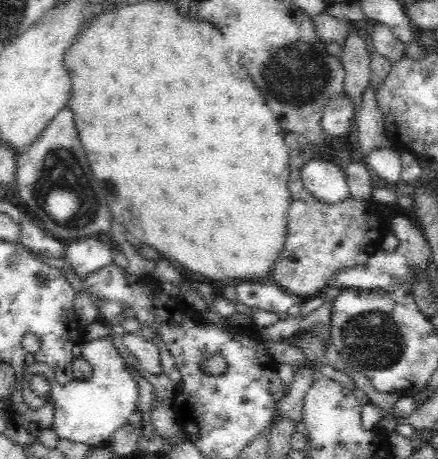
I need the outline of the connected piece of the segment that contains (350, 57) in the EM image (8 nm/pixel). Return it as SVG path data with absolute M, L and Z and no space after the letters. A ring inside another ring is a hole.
M357 33L349 35L343 51L341 51L341 63L345 67L345 93L349 97L353 97L353 101L357 101L357 105L361 103L361 95L363 89L367 87L367 83L371 83L371 57L373 53L369 53L367 43L357 37Z

